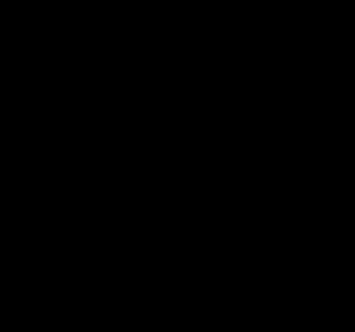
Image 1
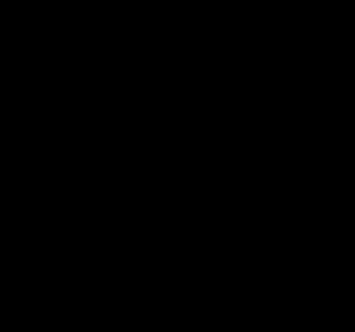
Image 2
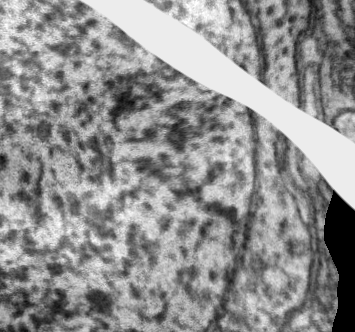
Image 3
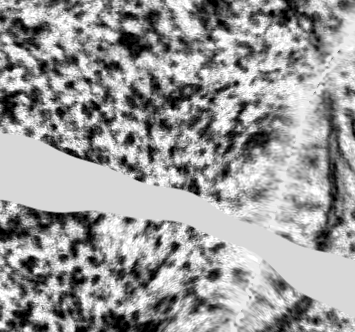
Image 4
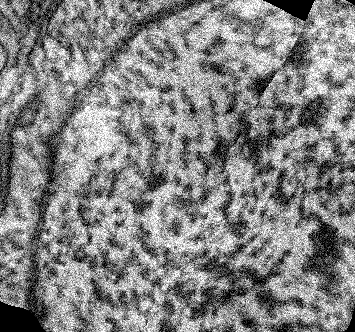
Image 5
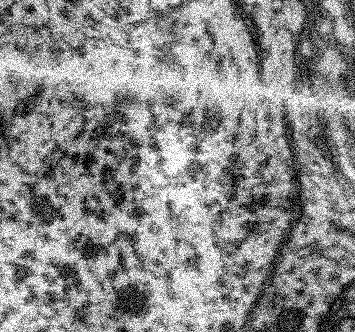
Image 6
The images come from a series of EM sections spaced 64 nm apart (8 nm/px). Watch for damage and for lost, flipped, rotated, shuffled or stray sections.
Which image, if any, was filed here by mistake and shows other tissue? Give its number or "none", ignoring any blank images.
none

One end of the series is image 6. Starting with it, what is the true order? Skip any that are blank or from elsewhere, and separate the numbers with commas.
6, 5, 3, 4

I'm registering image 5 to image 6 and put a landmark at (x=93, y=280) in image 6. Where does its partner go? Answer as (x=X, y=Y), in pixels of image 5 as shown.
(x=319, y=84)

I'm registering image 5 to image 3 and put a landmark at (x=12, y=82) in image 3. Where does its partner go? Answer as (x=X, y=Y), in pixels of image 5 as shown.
(x=240, y=272)

